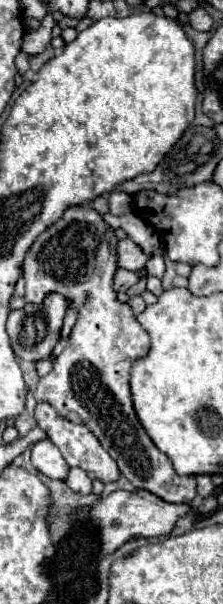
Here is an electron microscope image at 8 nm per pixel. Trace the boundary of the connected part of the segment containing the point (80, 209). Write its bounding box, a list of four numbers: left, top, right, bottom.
[24,205,196,503]

